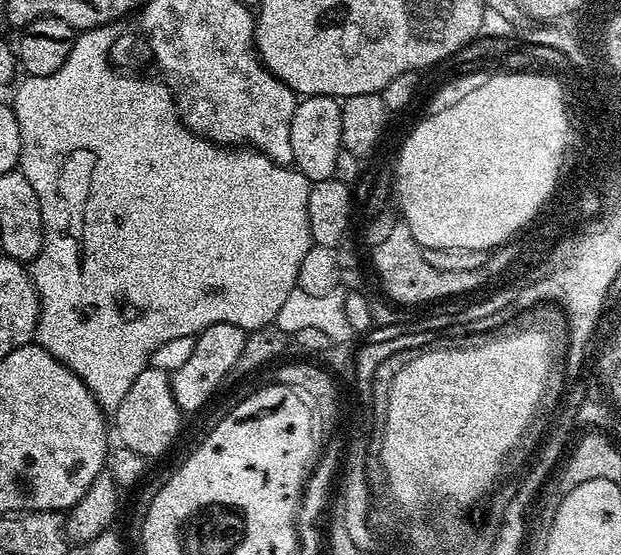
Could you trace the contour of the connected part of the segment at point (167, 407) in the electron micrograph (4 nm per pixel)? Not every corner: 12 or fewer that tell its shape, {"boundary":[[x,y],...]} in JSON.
{"boundary":[[171,373],[136,374],[112,414],[117,443],[147,458],[183,431]]}

